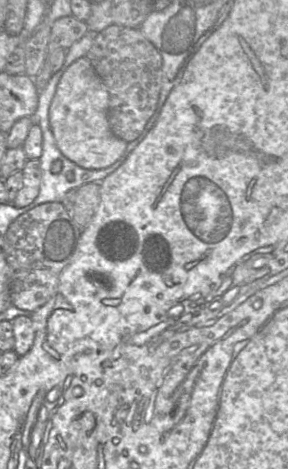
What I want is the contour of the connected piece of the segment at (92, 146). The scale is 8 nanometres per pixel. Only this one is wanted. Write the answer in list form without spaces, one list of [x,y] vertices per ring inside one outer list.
[[[83,56],[62,75],[49,109],[56,145],[69,160],[85,169],[104,169],[124,154],[127,142],[116,137],[108,121],[109,92],[90,61]]]

